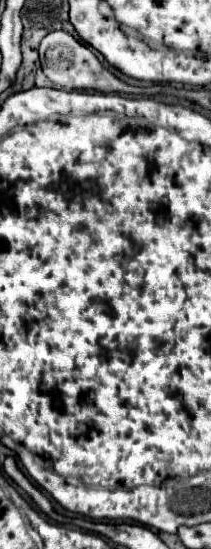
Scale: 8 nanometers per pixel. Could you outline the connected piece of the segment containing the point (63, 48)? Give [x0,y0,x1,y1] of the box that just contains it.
[40,32,128,92]

